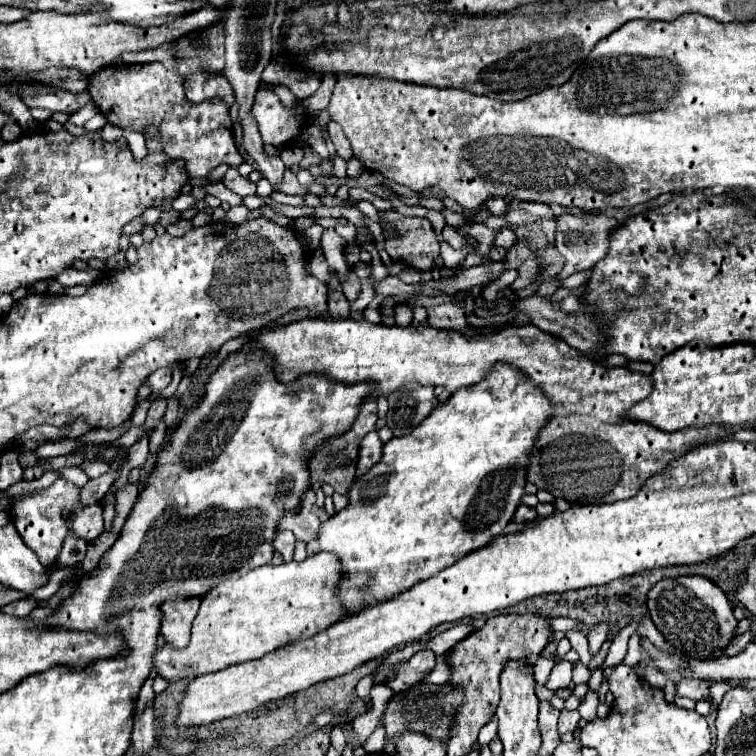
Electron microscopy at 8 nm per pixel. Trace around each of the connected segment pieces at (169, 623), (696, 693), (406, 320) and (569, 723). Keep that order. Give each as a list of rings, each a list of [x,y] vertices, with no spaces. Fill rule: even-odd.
[[[186,597],[186,599],[172,599],[164,601],[160,611],[162,611],[162,625],[160,633],[168,643],[176,647],[186,647],[188,645],[188,635],[190,635],[190,625],[198,613],[200,599],[198,597]]]
[[[680,679],[676,683],[676,695],[700,701],[700,699],[708,697],[708,685],[700,683],[700,681],[692,681],[692,679]]]
[[[396,303],[395,307],[395,324],[397,326],[408,326],[413,321],[413,311],[404,304]]]
[[[562,711],[562,713],[560,713],[560,721],[558,721],[558,731],[560,731],[560,733],[574,731],[576,725],[578,725],[578,721],[580,721],[578,711]]]

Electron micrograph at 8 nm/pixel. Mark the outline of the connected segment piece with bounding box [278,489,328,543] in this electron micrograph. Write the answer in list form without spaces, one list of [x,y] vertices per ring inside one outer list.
[[[308,489],[304,495],[302,495],[302,503],[298,507],[296,513],[288,511],[280,523],[278,523],[278,531],[286,531],[290,529],[296,539],[300,541],[312,541],[316,537],[316,531],[320,527],[320,523],[326,519],[328,515],[324,513],[324,509],[316,507],[316,497],[314,497],[314,491]]]

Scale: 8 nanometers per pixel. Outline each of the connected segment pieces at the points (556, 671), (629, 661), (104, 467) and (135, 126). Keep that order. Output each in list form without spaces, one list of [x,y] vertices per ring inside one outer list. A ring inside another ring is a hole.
[[[558,661],[546,681],[548,689],[560,689],[560,687],[568,687],[572,681],[572,663],[570,661]]]
[[[634,633],[632,637],[630,637],[630,643],[628,643],[628,653],[626,653],[626,657],[624,657],[624,663],[626,665],[636,665],[638,661],[640,661],[640,657],[642,657],[642,643],[640,643],[640,635],[638,633]]]
[[[98,459],[96,463],[82,463],[82,469],[86,471],[88,477],[100,477],[100,475],[110,471],[110,465],[108,463],[100,463],[100,459]]]
[[[124,61],[112,63],[116,75],[112,77],[90,77],[94,85],[98,81],[98,93],[92,101],[98,105],[100,113],[108,123],[122,131],[138,131],[138,133],[160,133],[162,151],[170,159],[184,161],[186,173],[190,177],[206,177],[210,169],[226,163],[232,169],[238,169],[244,159],[234,145],[232,121],[228,115],[228,107],[222,99],[208,99],[200,103],[200,107],[192,107],[188,99],[184,99],[184,77],[170,73],[166,67],[156,63],[136,63],[136,71],[124,73],[130,65]]]

